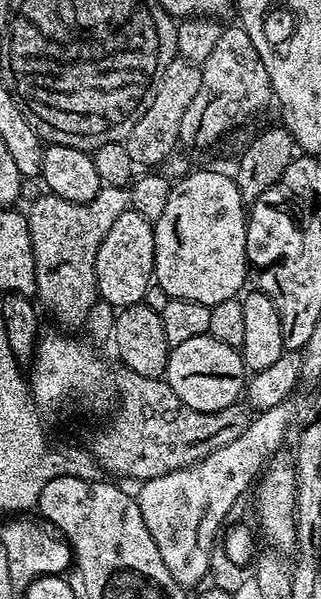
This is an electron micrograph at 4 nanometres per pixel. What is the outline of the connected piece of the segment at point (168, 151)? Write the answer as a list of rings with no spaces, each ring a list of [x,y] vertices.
[[[177,57],[170,61],[170,65],[166,65],[158,81],[158,93],[154,93],[154,102],[150,109],[146,109],[146,113],[142,113],[142,117],[138,117],[138,125],[130,129],[128,138],[124,140],[130,157],[141,168],[156,169],[172,158],[180,143],[182,117],[186,117],[190,101],[198,97],[198,89],[202,89],[202,73],[197,64]]]

